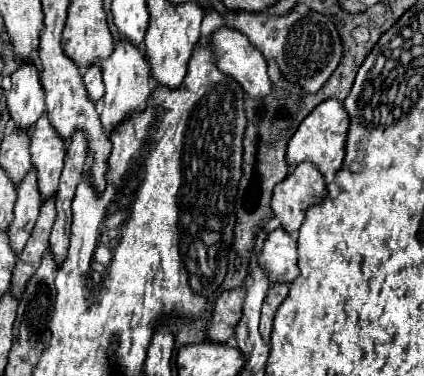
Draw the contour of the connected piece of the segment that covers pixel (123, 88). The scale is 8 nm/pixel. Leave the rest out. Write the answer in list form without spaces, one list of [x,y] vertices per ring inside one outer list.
[[[119,40],[113,54],[109,58],[101,60],[99,64],[103,68],[103,82],[105,82],[105,94],[103,94],[105,108],[101,112],[101,122],[107,130],[111,130],[119,122],[123,122],[123,118],[127,118],[131,112],[145,108],[145,102],[151,94],[151,90],[149,90],[151,66],[149,66],[145,54],[141,52],[141,48],[131,44],[129,40]]]

